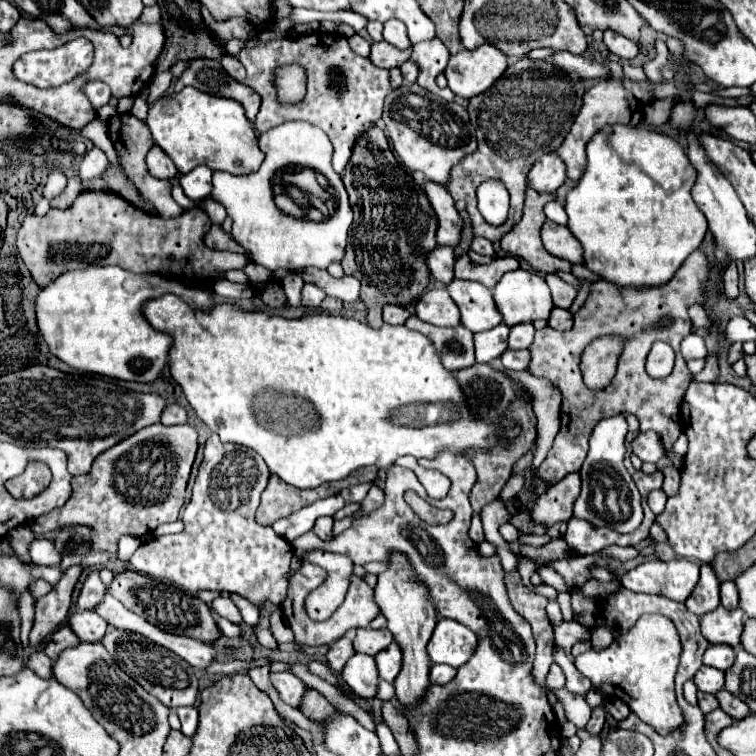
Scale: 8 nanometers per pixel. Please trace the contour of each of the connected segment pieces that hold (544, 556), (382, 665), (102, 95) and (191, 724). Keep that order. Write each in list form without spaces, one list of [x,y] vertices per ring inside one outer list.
[[[555,539],[546,545],[538,547],[523,544],[520,546],[520,551],[538,562],[559,560],[571,556],[570,548],[564,539]]]
[[[392,642],[386,650],[378,652],[376,654],[376,664],[378,664],[380,678],[392,682],[402,668],[402,650],[400,650],[400,646],[396,642]]]
[[[100,80],[88,82],[88,84],[84,86],[84,92],[86,92],[86,96],[90,98],[90,102],[92,102],[92,106],[94,106],[96,110],[100,110],[100,108],[102,108],[104,104],[108,104],[110,98],[112,98],[110,88],[108,88],[104,82],[100,82]]]
[[[184,706],[184,708],[178,708],[176,712],[178,712],[180,722],[182,722],[182,732],[186,736],[192,736],[198,728],[198,710],[194,706]]]

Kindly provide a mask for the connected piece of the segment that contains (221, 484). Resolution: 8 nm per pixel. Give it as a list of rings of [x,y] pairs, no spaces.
[[[212,434],[206,440],[204,460],[192,488],[190,504],[184,510],[184,532],[178,536],[162,536],[160,542],[152,538],[146,544],[142,544],[130,558],[132,568],[156,580],[166,578],[170,582],[176,582],[190,592],[196,590],[236,592],[246,600],[250,600],[260,612],[266,602],[280,604],[286,598],[286,586],[288,586],[288,574],[290,574],[290,562],[294,550],[290,542],[280,538],[270,526],[260,526],[254,520],[256,508],[260,504],[260,494],[268,486],[268,478],[270,478],[270,470],[254,450],[238,444],[220,442],[218,434]]]

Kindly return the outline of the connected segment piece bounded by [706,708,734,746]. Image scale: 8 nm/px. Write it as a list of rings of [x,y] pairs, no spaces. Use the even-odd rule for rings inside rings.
[[[716,708],[710,714],[706,714],[706,736],[710,738],[712,746],[718,746],[718,734],[720,734],[720,730],[724,730],[732,722],[734,720],[724,710],[720,710],[720,708]]]

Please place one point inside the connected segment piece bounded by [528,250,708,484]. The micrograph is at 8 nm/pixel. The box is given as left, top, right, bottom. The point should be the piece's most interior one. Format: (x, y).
(633, 313)

